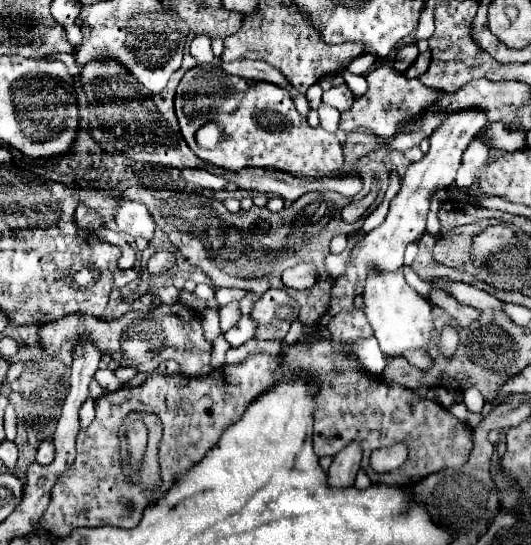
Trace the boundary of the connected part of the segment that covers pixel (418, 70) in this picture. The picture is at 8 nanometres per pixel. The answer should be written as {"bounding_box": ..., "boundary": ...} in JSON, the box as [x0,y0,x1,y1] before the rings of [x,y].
{"bounding_box":[405,50,431,78],"boundary":[[[427,50],[427,52],[421,52],[419,56],[417,56],[417,60],[413,62],[413,66],[409,66],[409,70],[405,70],[405,76],[407,78],[417,78],[417,76],[421,76],[427,68],[429,68],[429,62],[431,62],[431,52]]]}

